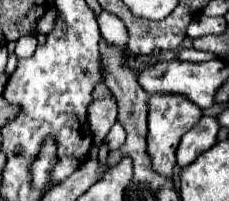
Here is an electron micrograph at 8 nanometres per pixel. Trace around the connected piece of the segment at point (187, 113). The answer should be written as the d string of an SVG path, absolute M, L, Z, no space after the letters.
M152 95L148 99L148 155L152 159L152 167L158 175L172 179L174 177L174 167L176 167L176 147L186 131L190 131L198 119L202 117L200 107L190 103L188 99L180 95Z

